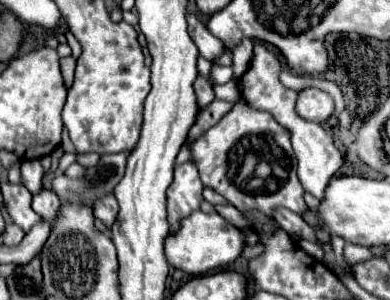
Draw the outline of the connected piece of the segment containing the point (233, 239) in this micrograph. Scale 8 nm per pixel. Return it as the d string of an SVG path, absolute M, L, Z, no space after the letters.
M198 210L188 218L180 220L178 230L168 232L164 240L164 254L168 264L176 270L182 270L186 274L206 274L214 268L234 262L240 256L242 246L244 236L236 226L226 222L220 214L204 214Z

